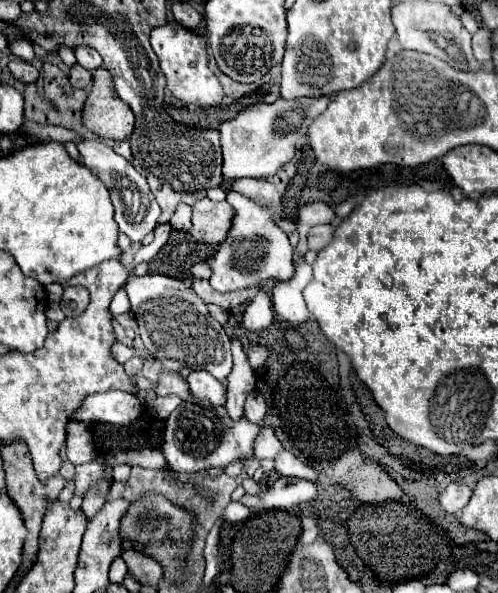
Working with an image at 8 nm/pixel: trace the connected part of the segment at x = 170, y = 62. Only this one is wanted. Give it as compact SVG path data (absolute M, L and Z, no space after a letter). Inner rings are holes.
M168 22L166 26L160 26L160 28L152 30L150 42L152 42L154 52L158 52L160 68L166 76L168 90L176 98L180 98L188 104L200 102L202 106L218 106L224 100L222 86L220 86L218 78L212 74L212 70L208 68L206 38L200 38L192 30L186 30L184 26L180 26L178 22Z

